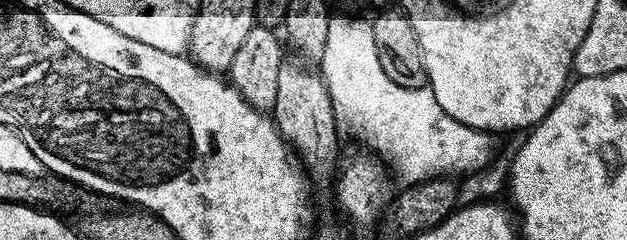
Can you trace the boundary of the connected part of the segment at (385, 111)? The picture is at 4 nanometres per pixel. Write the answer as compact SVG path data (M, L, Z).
M333 16L326 36L326 52L322 52L318 69L330 92L337 126L347 137L349 134L365 142L374 153L381 154L383 165L393 179L396 177L401 182L401 187L485 169L483 197L495 199L503 186L505 189L510 176L509 159L500 158L488 166L496 154L497 135L458 124L458 120L440 106L424 110L417 91L402 90L394 84L382 69L382 60L378 60L378 44L374 44L371 21Z

